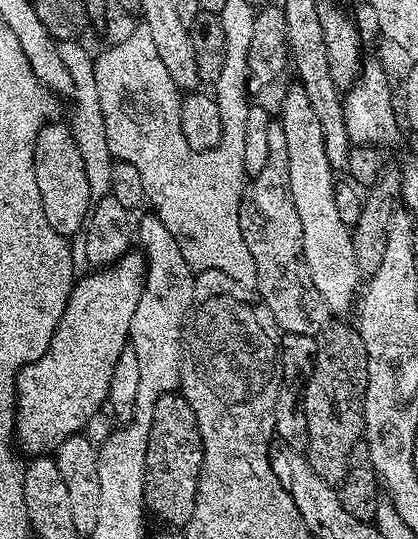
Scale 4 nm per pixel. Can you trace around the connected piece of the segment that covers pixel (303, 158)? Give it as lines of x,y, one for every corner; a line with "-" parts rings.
293,86
285,94
278,119
282,134
286,134
290,194
294,198
294,210
298,210
298,219
302,221
302,250
310,278
333,314
348,312
351,308
353,311
362,284
362,273
354,258
354,242
349,225
342,222
334,203
337,181
326,158
322,122
318,122
318,114
314,114
310,98
299,86

